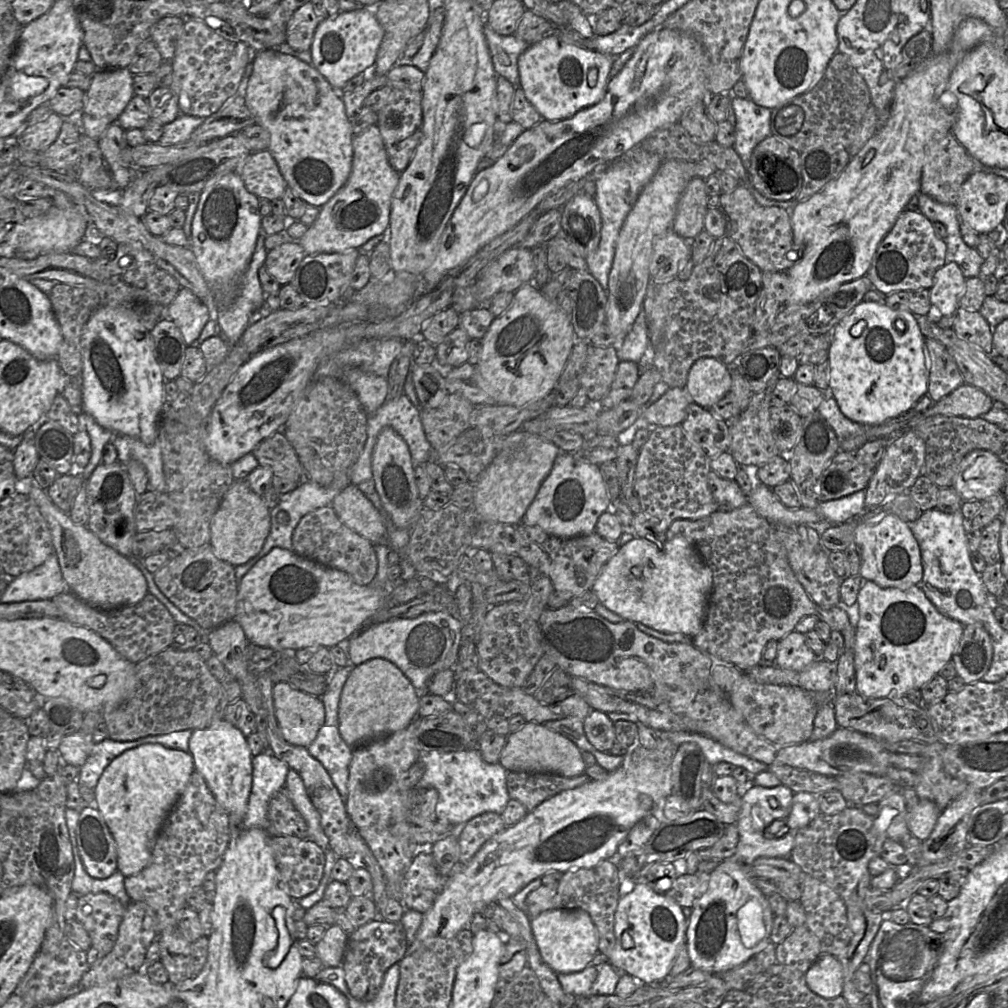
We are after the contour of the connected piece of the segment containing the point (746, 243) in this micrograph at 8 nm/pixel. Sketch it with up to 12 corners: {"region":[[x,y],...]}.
{"region":[[720,194],[727,235],[761,271],[799,261],[789,210]]}

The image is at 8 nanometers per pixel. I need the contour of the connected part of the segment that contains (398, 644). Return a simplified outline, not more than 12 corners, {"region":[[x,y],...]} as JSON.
{"region":[[446,612],[373,625],[338,643],[350,664],[384,658],[419,693],[455,667]]}

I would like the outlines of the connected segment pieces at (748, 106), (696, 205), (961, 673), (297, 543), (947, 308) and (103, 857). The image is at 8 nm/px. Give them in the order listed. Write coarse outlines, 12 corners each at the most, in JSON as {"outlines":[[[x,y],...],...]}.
{"outlines":[[[732,97],[733,147],[748,170],[771,134],[772,110]],[[690,179],[672,230],[693,240],[708,210],[705,179]],[[979,622],[964,626],[951,658],[964,684],[989,670],[993,644]],[[332,506],[303,516],[297,555],[370,585],[373,544],[344,525]],[[956,262],[934,274],[930,302],[955,314],[966,279]],[[97,808],[82,809],[76,839],[92,878],[117,871],[116,843]]]}

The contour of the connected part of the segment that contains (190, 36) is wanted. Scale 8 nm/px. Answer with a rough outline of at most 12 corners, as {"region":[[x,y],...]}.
{"region":[[185,19],[171,61],[180,114],[237,93],[255,51]]}

